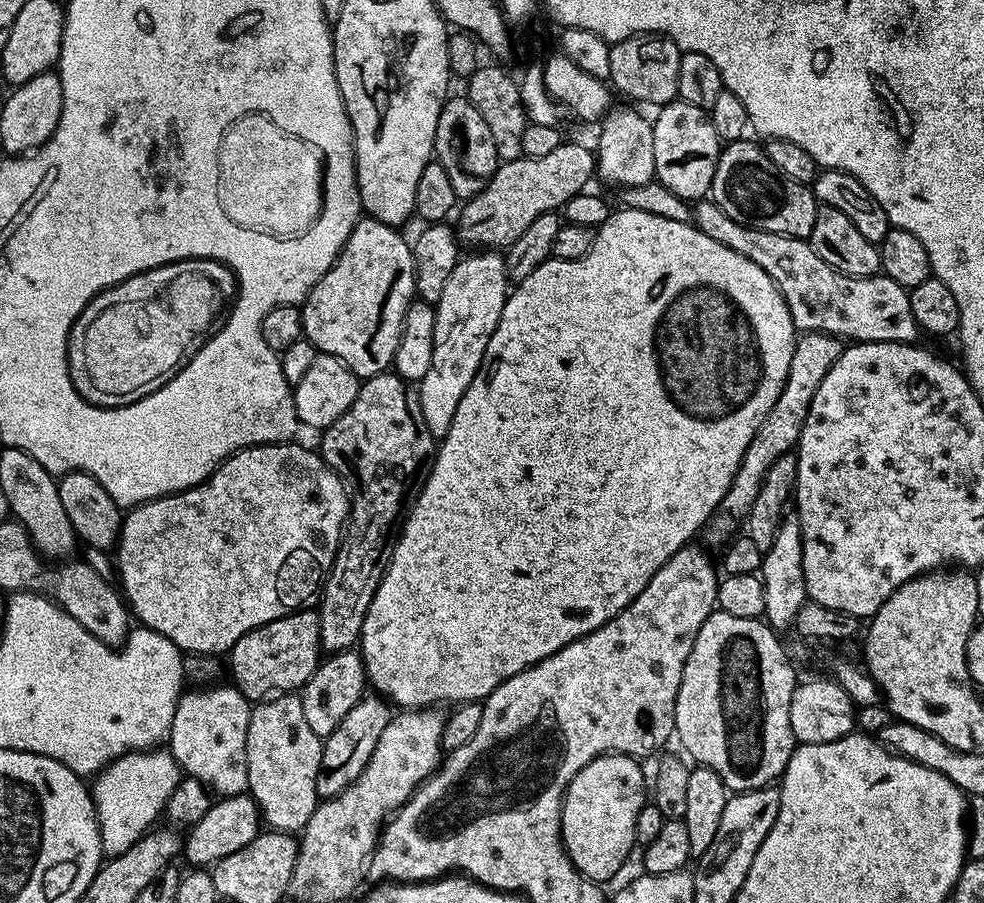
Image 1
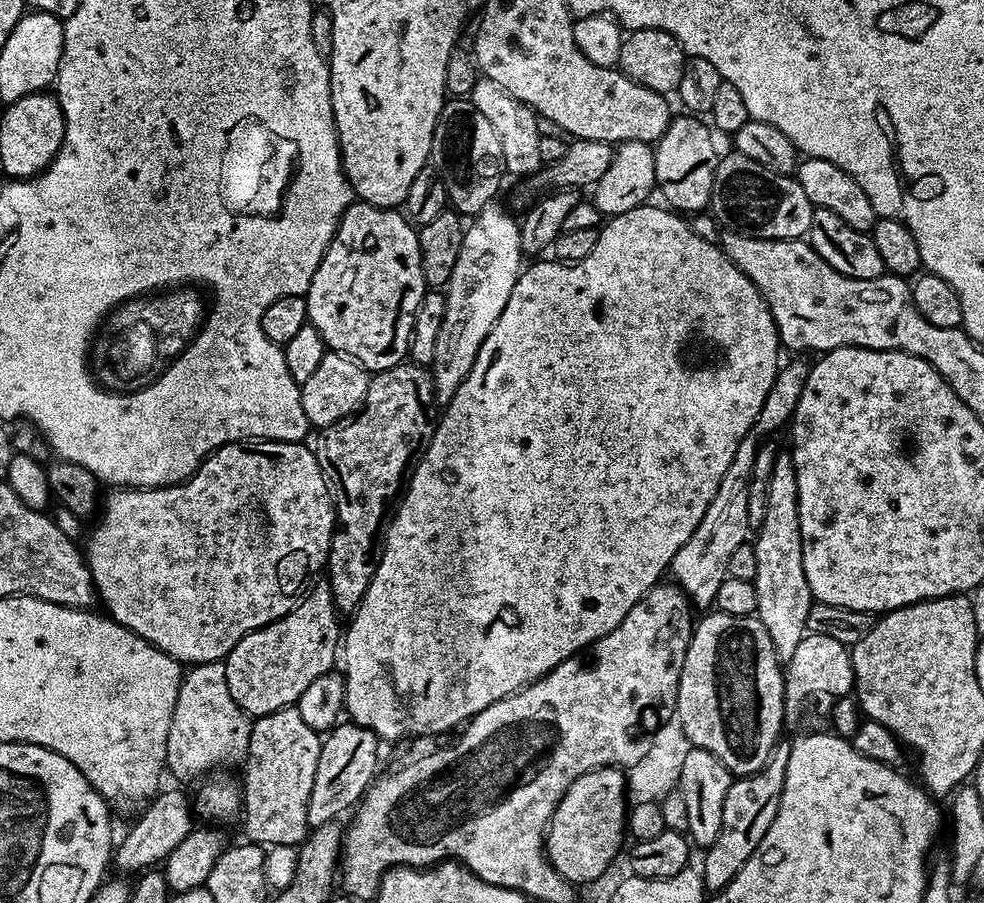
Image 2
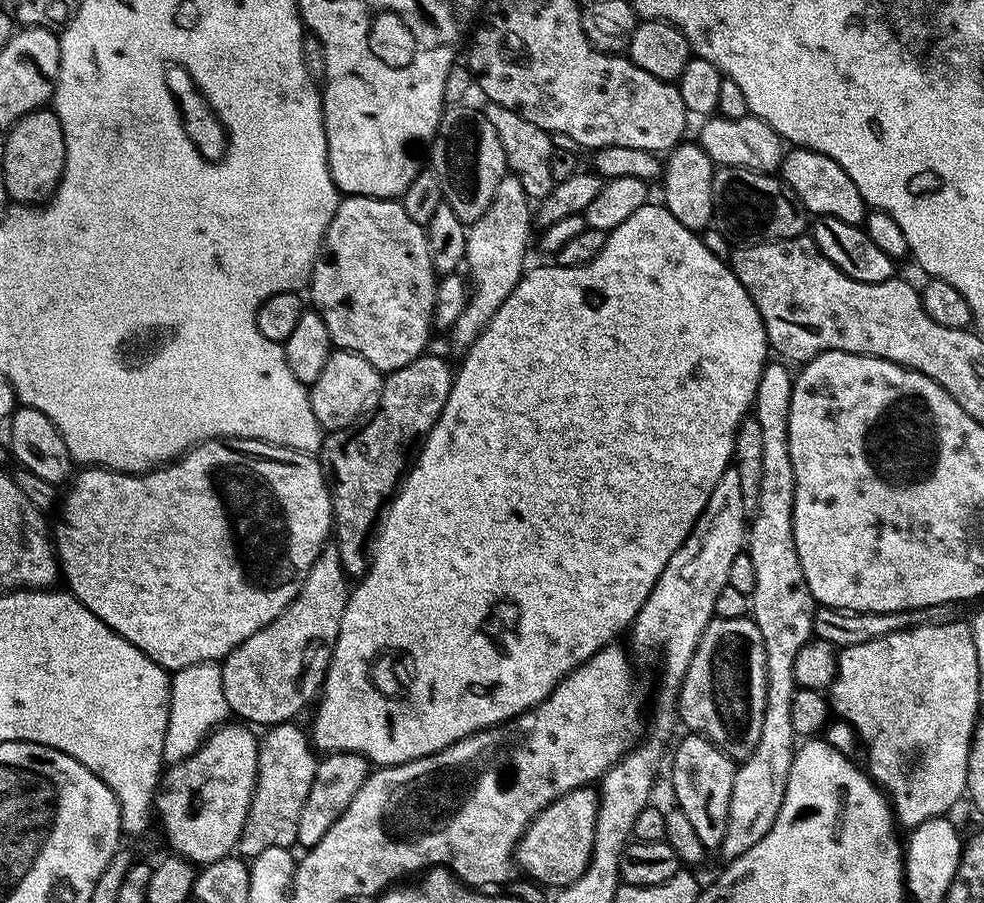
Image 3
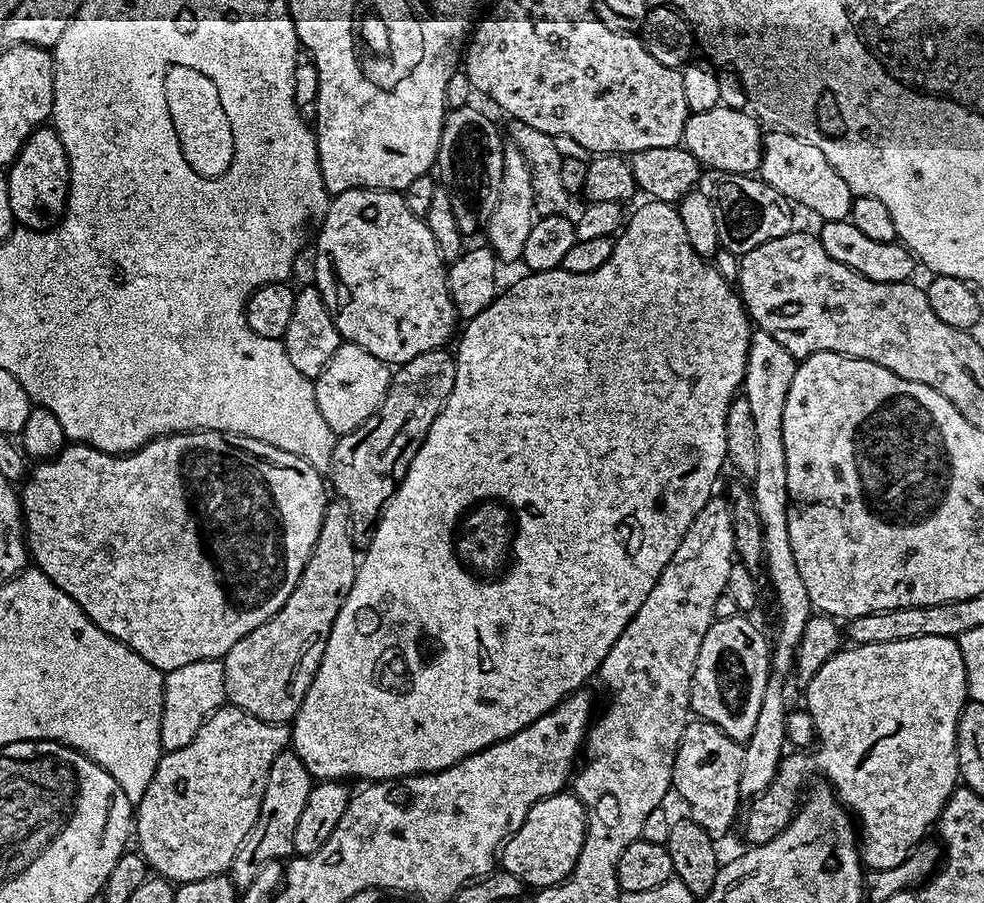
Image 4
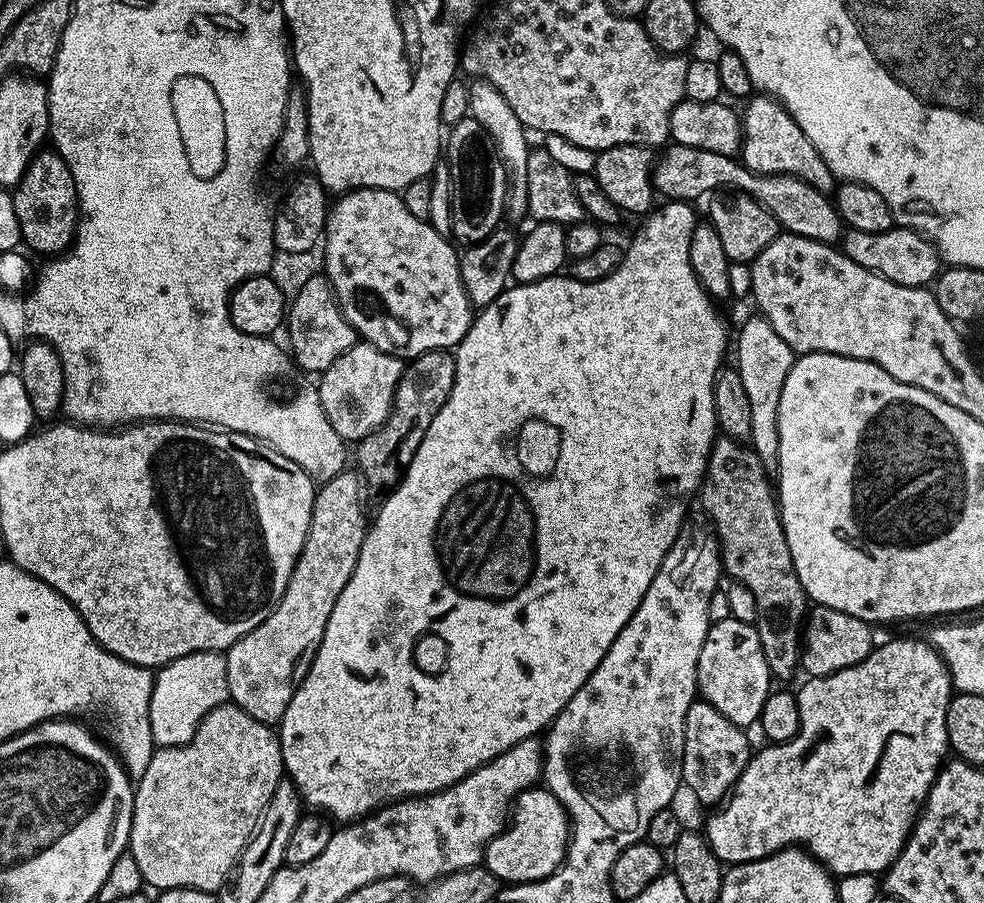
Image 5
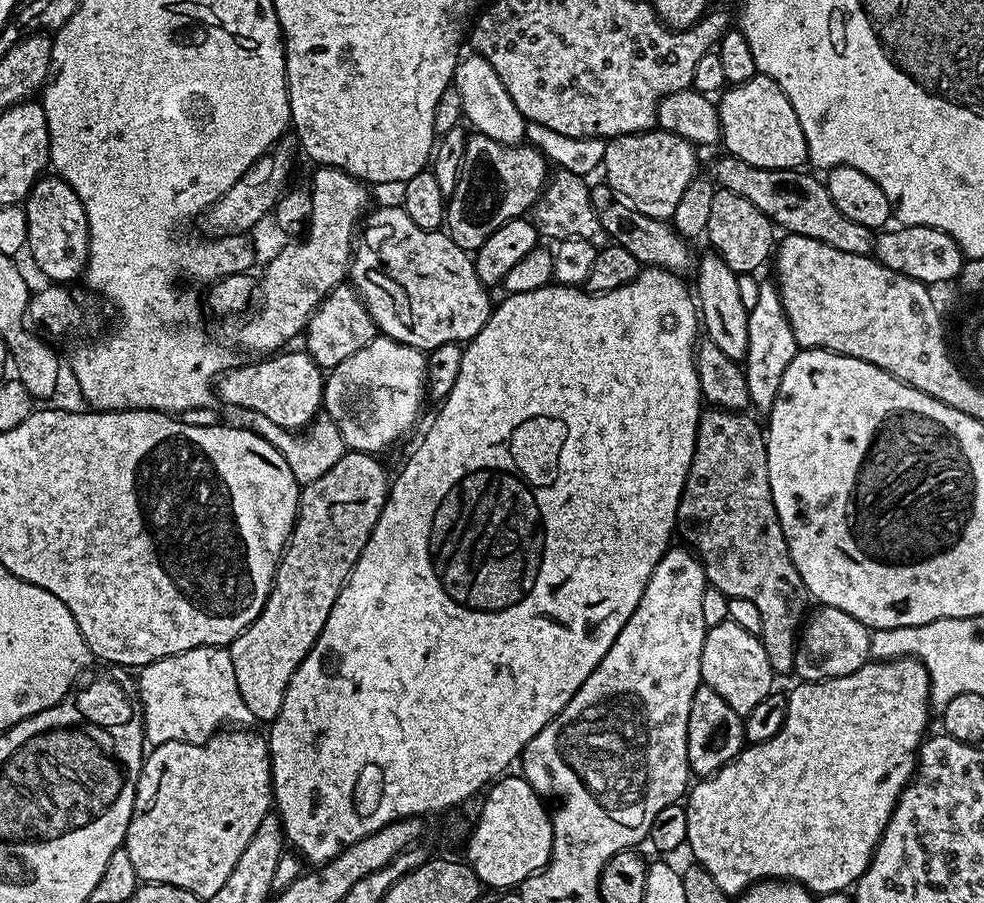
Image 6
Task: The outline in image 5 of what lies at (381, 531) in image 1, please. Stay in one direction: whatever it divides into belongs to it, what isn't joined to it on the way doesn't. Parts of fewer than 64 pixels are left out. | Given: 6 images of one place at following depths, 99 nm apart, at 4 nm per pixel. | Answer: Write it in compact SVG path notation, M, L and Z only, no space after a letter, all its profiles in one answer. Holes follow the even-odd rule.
M443 348L411 357L410 363L400 376L386 422L355 445L355 467L367 487L369 484L372 488L391 490L400 483L404 469L410 466L418 446L422 446L422 438L426 438L426 430L430 430L430 422L434 422L434 414L438 414L446 398L450 398L455 373L456 357L451 351Z

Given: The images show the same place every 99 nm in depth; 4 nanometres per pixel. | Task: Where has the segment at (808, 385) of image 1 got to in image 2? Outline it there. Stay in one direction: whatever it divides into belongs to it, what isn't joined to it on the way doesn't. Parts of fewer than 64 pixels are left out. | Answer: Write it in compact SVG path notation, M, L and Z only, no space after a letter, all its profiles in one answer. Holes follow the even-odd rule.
M792 358L789 364L787 361L777 372L774 386L770 394L766 394L766 402L754 422L752 431L745 434L742 442L738 442L738 450L734 450L734 462L730 462L726 474L722 474L722 482L718 482L718 494L714 494L702 522L698 522L698 530L694 530L686 546L682 546L678 554L674 554L670 569L671 579L683 590L685 596L697 609L708 610L715 605L718 586L722 586L724 579L729 576L728 563L734 555L734 550L738 550L738 546L742 546L749 539L750 529L746 505L750 502L750 482L758 447L756 436L771 437L768 436L771 432L778 431L783 424L785 427L791 421L808 377L809 365L803 364L800 360L803 359Z

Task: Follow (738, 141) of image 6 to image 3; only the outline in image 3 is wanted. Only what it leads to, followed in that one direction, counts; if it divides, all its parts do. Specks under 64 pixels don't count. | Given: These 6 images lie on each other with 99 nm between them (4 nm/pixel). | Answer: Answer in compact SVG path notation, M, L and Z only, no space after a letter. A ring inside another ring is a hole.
M793 147L785 151L778 175L813 217L829 216L860 226L870 211L862 194L858 194L858 186L854 186L850 174L846 174L846 170L842 170L834 158L826 158L826 154L818 154L809 148Z

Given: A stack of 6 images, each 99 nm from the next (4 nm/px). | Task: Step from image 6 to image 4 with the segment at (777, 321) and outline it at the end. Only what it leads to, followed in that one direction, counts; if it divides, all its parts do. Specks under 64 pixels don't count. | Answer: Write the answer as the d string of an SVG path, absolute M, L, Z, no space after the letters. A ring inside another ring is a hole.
M753 331L750 350L746 358L746 374L742 395L750 402L756 433L756 469L750 478L750 491L762 522L764 539L763 571L768 571L768 584L776 599L776 637L770 640L770 671L766 682L766 694L762 694L762 710L758 710L758 722L754 734L743 741L742 778L740 795L755 798L763 794L778 774L789 747L787 718L790 711L784 697L784 675L796 667L796 651L807 620L814 615L810 594L798 574L798 562L794 562L794 550L790 550L790 526L788 525L788 483L786 482L786 442L782 442L782 414L786 410L786 394L790 394L790 382L794 382L797 357L782 346L770 334Z

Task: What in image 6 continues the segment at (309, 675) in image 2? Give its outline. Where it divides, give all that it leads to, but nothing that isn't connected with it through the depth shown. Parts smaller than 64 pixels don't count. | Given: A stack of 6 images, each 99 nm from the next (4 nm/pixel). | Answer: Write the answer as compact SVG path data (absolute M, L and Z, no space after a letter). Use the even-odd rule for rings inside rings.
M345 451L344 456L338 458L338 462L334 462L334 466L330 466L330 470L326 470L326 474L322 474L322 478L314 478L314 482L301 487L300 509L296 515L296 524L292 527L288 545L284 547L284 553L280 556L280 565L276 567L276 577L272 583L266 606L262 610L262 614L258 614L258 618L254 618L254 622L250 627L242 634L238 634L238 638L234 638L230 645L232 661L234 662L234 678L238 678L238 694L242 694L242 702L246 702L246 707L250 709L253 721L265 720L265 722L271 722L278 718L278 710L282 710L282 698L286 698L286 686L290 686L290 678L294 678L294 670L298 670L298 666L304 661L306 654L310 654L318 634L322 634L322 626L326 626L326 618L330 618L330 610L334 610L334 602L341 590L344 589L344 583L346 583L349 574L354 570L354 566L374 530L378 518L382 514L384 503L388 501L390 472L388 476L387 470L376 460L379 459L371 452Z

